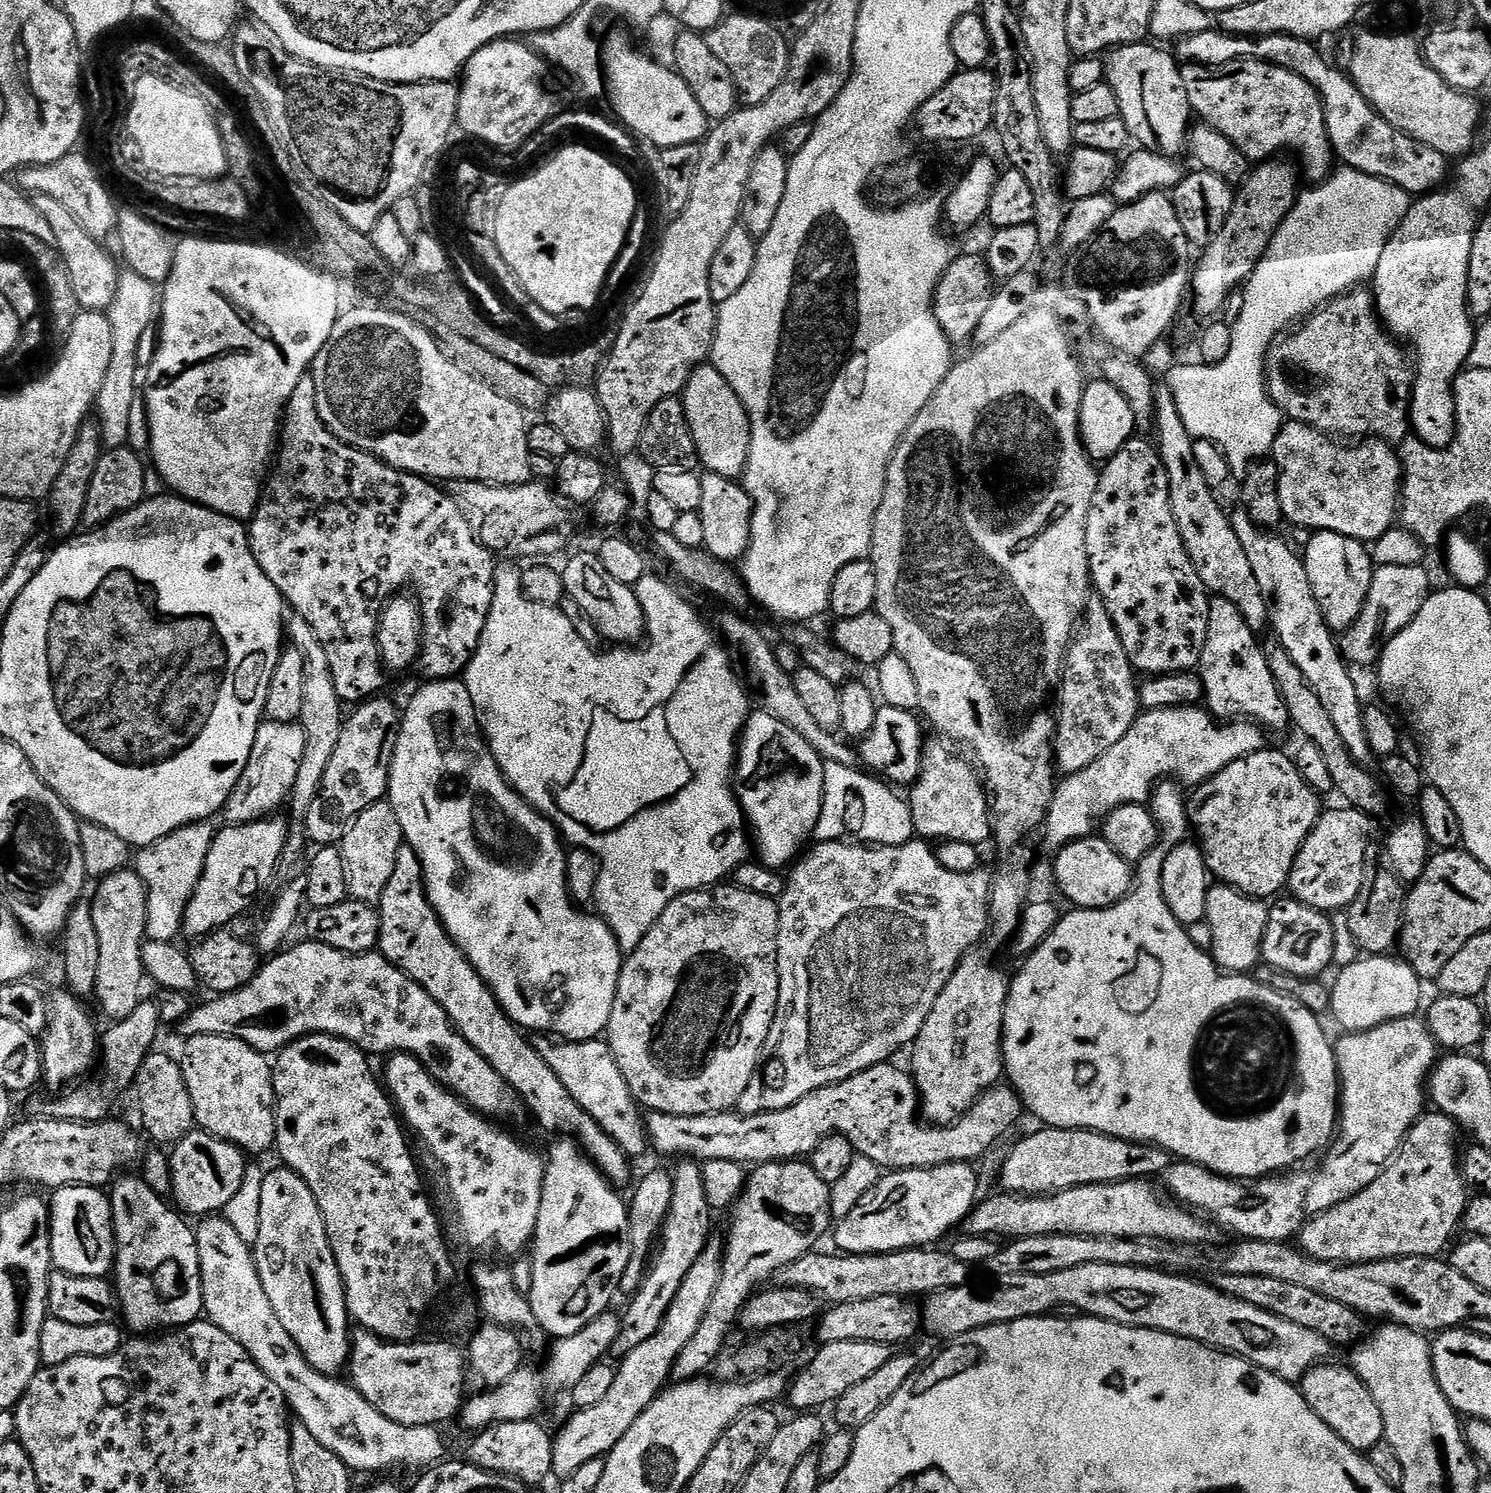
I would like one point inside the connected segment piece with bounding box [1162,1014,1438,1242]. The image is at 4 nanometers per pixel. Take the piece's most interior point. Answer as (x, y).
(1384, 1071)

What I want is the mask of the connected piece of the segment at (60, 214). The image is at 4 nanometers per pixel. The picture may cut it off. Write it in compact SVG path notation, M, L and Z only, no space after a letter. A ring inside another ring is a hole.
M37 195L34 200L38 214L50 222L50 230L54 230L56 239L54 248L58 253L59 259L64 261L64 267L69 272L72 279L74 294L80 303L81 309L90 312L104 312L108 307L108 302L116 292L116 277L118 267L112 261L111 256L103 249L101 241L96 240L88 231L58 202L49 196Z

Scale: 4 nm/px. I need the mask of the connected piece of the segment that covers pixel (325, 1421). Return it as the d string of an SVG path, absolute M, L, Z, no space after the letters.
M216 1214L203 1217L197 1224L194 1231L200 1259L203 1315L218 1326L218 1330L226 1330L226 1334L246 1350L248 1359L270 1378L283 1403L292 1407L295 1419L306 1426L330 1454L336 1454L353 1473L378 1472L394 1464L409 1464L424 1470L445 1459L444 1436L439 1427L402 1426L370 1406L351 1383L324 1376L310 1367L290 1334L286 1334L282 1322L278 1322L274 1306L270 1306L270 1298L266 1298L266 1290L262 1290L249 1241L242 1239L226 1218Z

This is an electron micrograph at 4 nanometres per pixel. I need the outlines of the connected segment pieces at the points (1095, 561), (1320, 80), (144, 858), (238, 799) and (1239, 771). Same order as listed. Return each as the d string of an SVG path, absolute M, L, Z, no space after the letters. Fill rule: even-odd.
M1151 439L1127 440L1099 469L1092 505L1086 518L1084 549L1088 555L1091 587L1116 624L1133 669L1148 676L1165 676L1171 672L1195 669L1206 642L1210 593L1202 578L1198 578L1182 546L1182 534L1178 534L1178 522L1174 522L1174 514L1170 510L1166 470Z
M1211 27L1200 34L1190 34L1175 41L1174 55L1177 61L1185 65L1201 64L1201 69L1204 70L1217 68L1235 60L1261 60L1290 70L1298 74L1298 78L1306 78L1306 82L1310 82L1320 94L1326 134L1332 143L1335 159L1341 165L1398 186L1412 198L1427 196L1429 192L1437 191L1444 184L1443 180L1450 176L1449 157L1438 154L1434 146L1426 146L1426 142L1418 142L1410 138L1410 134L1390 126L1390 122L1386 122L1386 118L1379 116L1372 104L1366 102L1358 86L1354 86L1354 82L1348 77L1348 73L1337 65L1336 69L1316 47L1313 41L1299 40L1286 34L1235 36Z
M204 822L187 824L184 828L178 828L168 836L163 836L161 840L155 840L154 843L139 849L140 857L137 858L136 864L134 860L134 871L144 883L145 906L148 908L147 939L169 942L177 939L176 930L178 932L182 926L182 909L192 896L193 889L196 888L196 882L204 868L204 858L208 853L208 847L212 845L214 832L213 829L208 829L208 826Z
M268 720L261 723L252 735L252 746L248 750L248 760L243 764L240 782L228 793L228 801L224 803L222 816L225 816L225 821L228 824L248 824L251 820L259 820L282 803L288 792L290 796L305 748L306 736L298 722L283 724Z
M1273 750L1255 752L1246 758L1242 758L1238 762L1230 762L1230 766L1226 766L1226 770L1214 774L1205 784L1199 785L1199 787L1193 791L1196 793L1194 793L1193 796L1191 793L1190 799L1187 801L1190 828L1194 833L1195 839L1199 843L1202 854L1206 858L1206 866L1208 867L1209 873L1211 873L1219 883L1229 884L1232 888L1236 888L1238 891L1246 893L1247 896L1254 896L1257 898L1269 898L1268 896L1276 898L1287 889L1292 867L1298 858L1298 850L1302 850L1302 842L1314 830L1314 826L1316 825L1317 820L1320 819L1320 813L1322 811L1322 805L1320 805L1321 797L1308 785L1308 783L1306 783L1302 778L1302 774L1298 774L1295 759L1293 759L1289 753L1287 756L1284 752L1272 751Z

